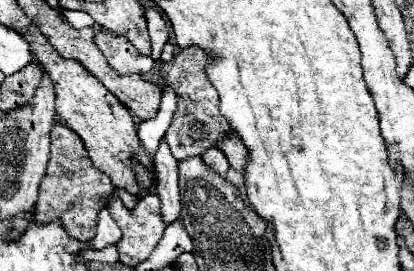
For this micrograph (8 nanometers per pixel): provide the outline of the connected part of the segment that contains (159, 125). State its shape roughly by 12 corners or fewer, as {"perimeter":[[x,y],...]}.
{"perimeter":[[172,87],[156,117],[142,121],[138,137],[150,153],[156,153],[160,139],[168,131],[174,111],[176,93]]}

